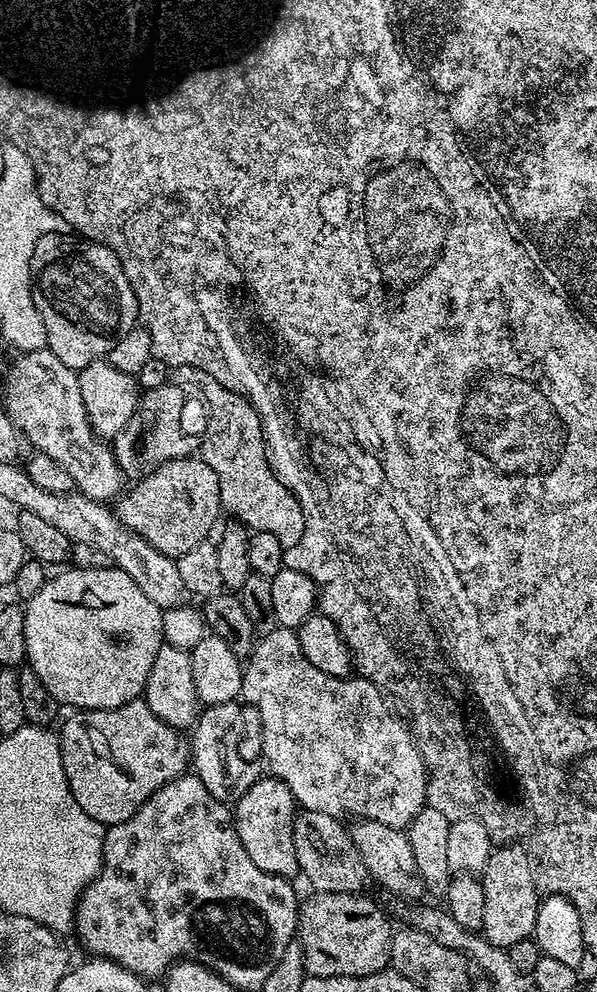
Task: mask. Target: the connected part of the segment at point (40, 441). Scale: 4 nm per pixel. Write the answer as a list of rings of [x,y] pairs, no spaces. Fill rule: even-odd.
[[[49,348],[26,352],[15,357],[17,360],[8,368],[8,377],[4,380],[4,404],[3,411],[7,412],[14,426],[28,440],[29,445],[39,455],[54,458],[66,474],[70,474],[73,485],[84,496],[101,502],[112,502],[121,495],[120,475],[122,469],[116,453],[107,443],[101,441],[100,437],[90,426],[86,406],[82,402],[82,390],[80,389],[80,378],[77,369],[66,366]]]

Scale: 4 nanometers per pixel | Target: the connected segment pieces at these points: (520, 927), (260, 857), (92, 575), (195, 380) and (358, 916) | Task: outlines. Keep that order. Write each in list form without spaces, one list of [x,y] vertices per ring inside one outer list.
[[[513,842],[493,847],[490,858],[482,873],[484,893],[486,894],[486,912],[482,935],[499,948],[508,949],[514,942],[529,939],[536,931],[538,906],[542,896],[536,890],[532,863],[519,844]]]
[[[271,774],[261,775],[250,786],[250,790],[246,790],[246,794],[242,794],[242,798],[236,801],[234,805],[234,823],[236,825],[236,833],[242,842],[242,847],[246,849],[246,854],[250,854],[250,859],[254,861],[254,866],[258,866],[258,870],[266,870],[266,874],[274,874],[275,876],[282,876],[285,878],[296,878],[300,876],[300,867],[298,866],[298,854],[294,854],[294,826],[292,823],[296,821],[298,815],[298,805],[296,799],[290,794],[290,790]]]
[[[68,566],[60,571],[64,570],[53,580],[52,577],[45,579],[42,590],[23,605],[27,667],[42,678],[42,686],[46,686],[61,705],[68,707],[69,704],[72,710],[117,708],[131,700],[141,699],[154,658],[158,658],[158,650],[165,644],[162,609],[154,606],[154,602],[138,590],[134,578],[130,578],[122,568]]]
[[[182,366],[175,369],[175,383],[181,386],[193,384],[204,395],[208,403],[208,429],[204,432],[204,452],[202,458],[218,474],[218,486],[220,487],[220,506],[229,517],[235,518],[245,528],[252,532],[265,532],[274,534],[278,542],[285,548],[293,548],[302,538],[304,533],[304,511],[296,501],[296,495],[276,477],[272,471],[272,461],[268,458],[268,445],[264,442],[264,427],[260,421],[260,415],[256,413],[248,397],[240,392],[230,390],[214,378],[214,374],[206,374],[206,370],[198,370],[194,366]]]
[[[355,892],[311,893],[308,901],[298,908],[298,943],[304,952],[304,971],[310,976],[369,976],[389,967],[392,954],[393,925],[388,925],[380,908],[368,894]]]

